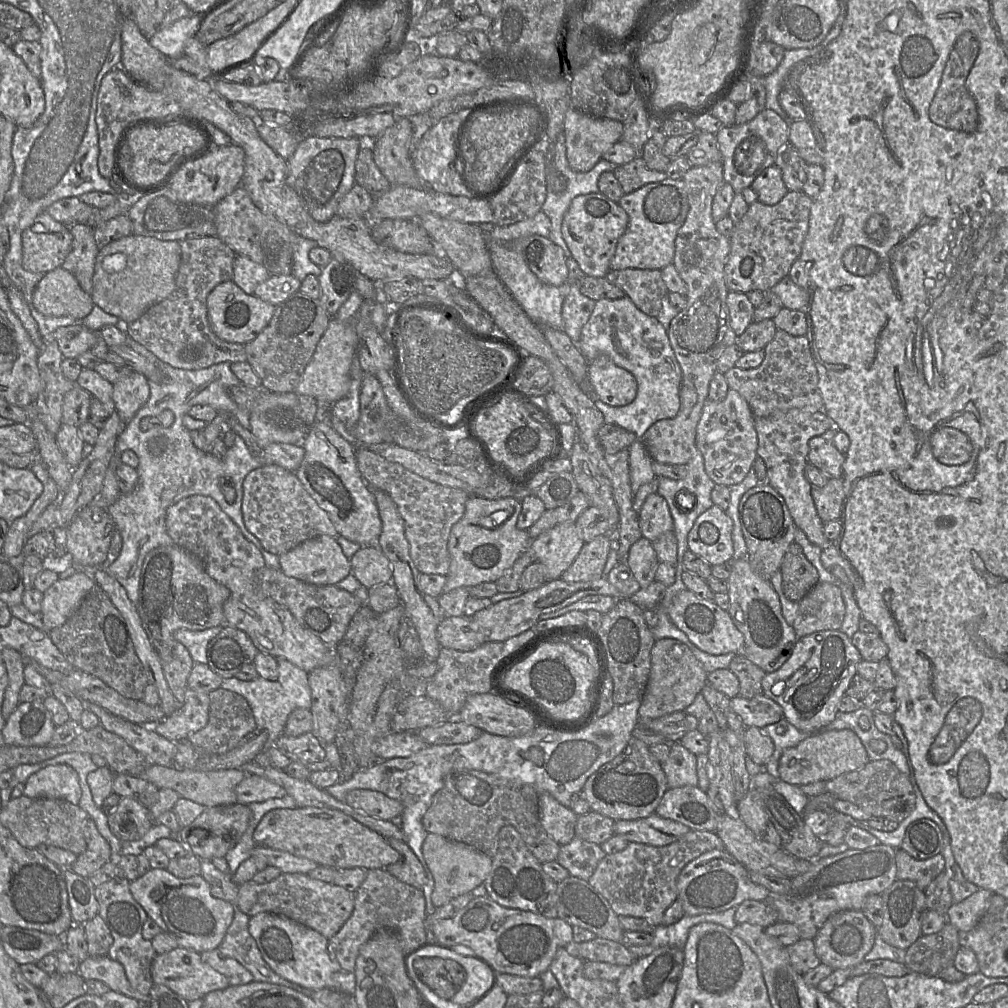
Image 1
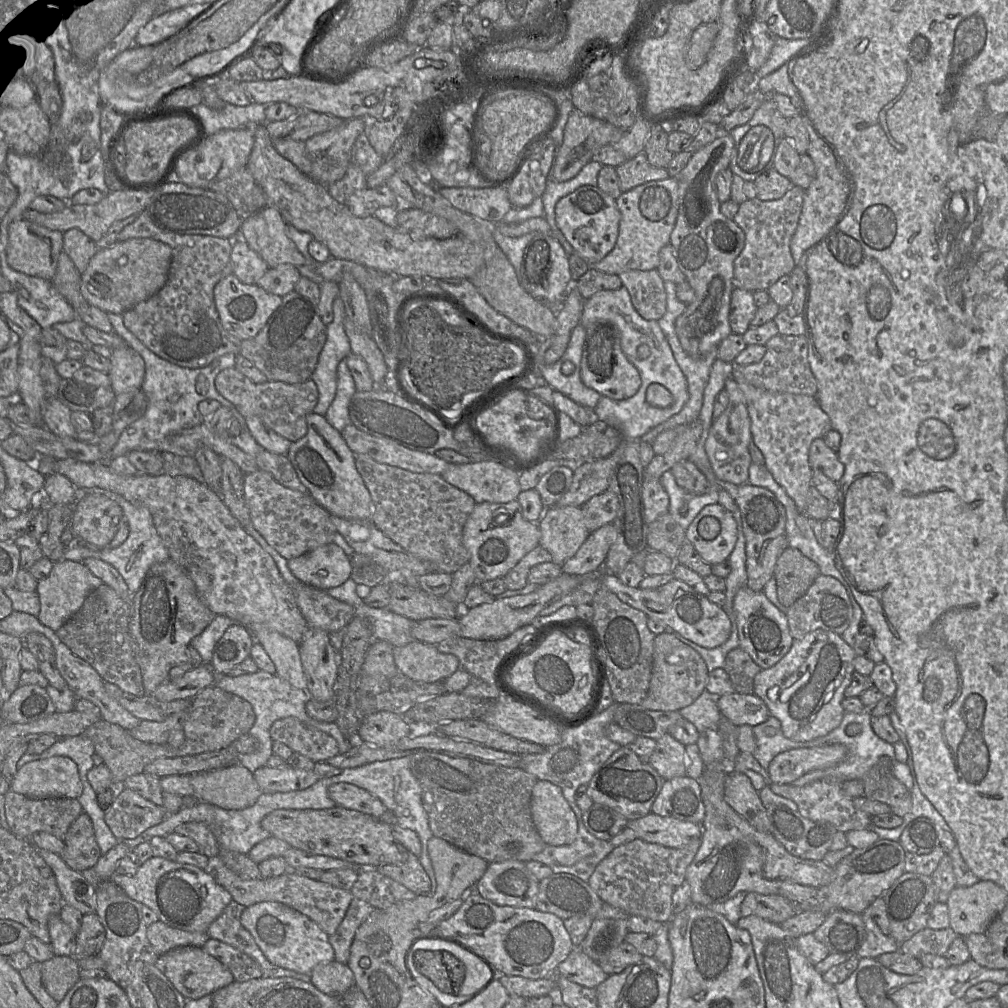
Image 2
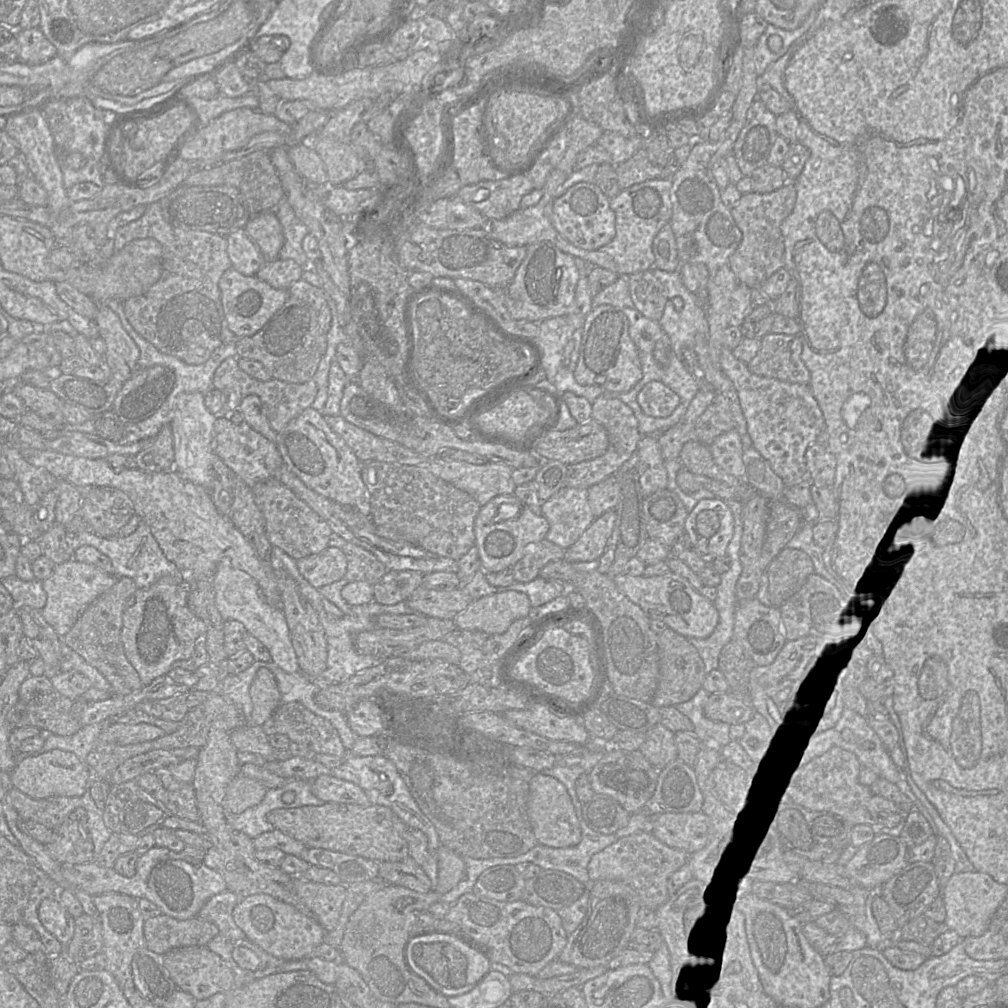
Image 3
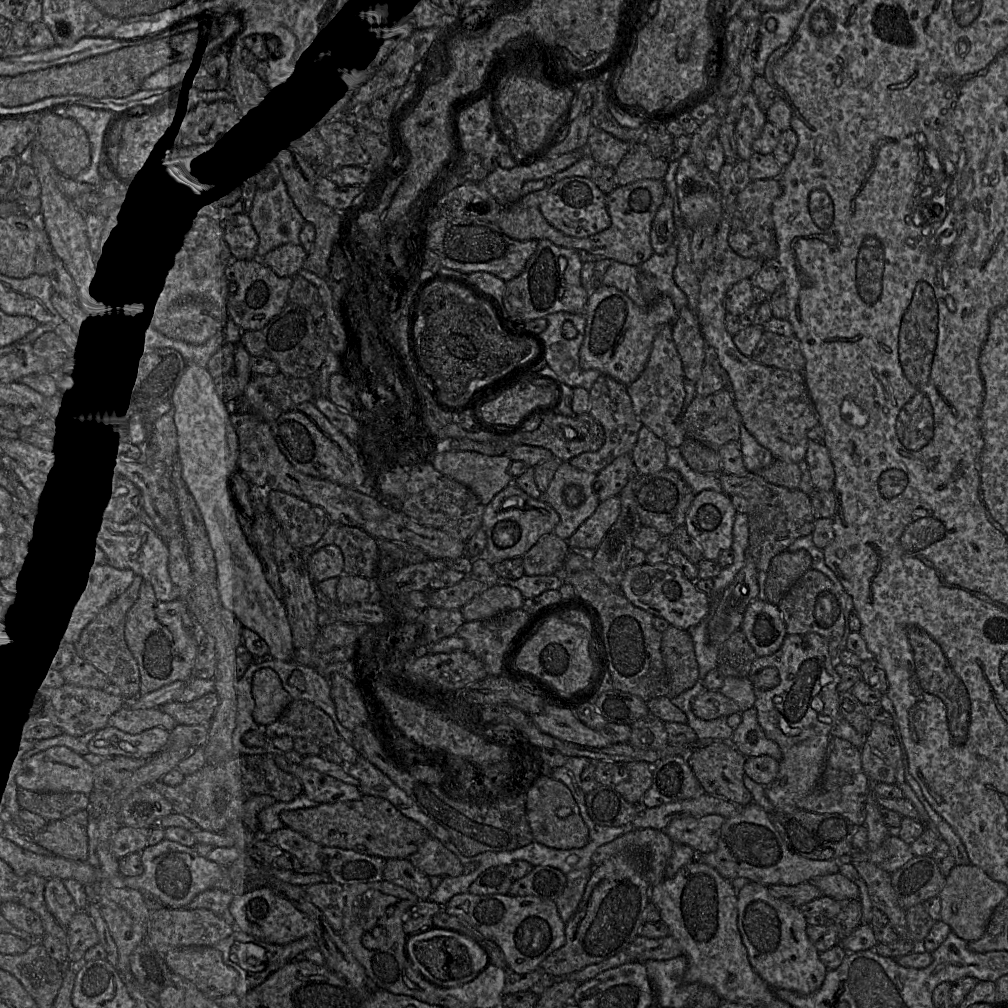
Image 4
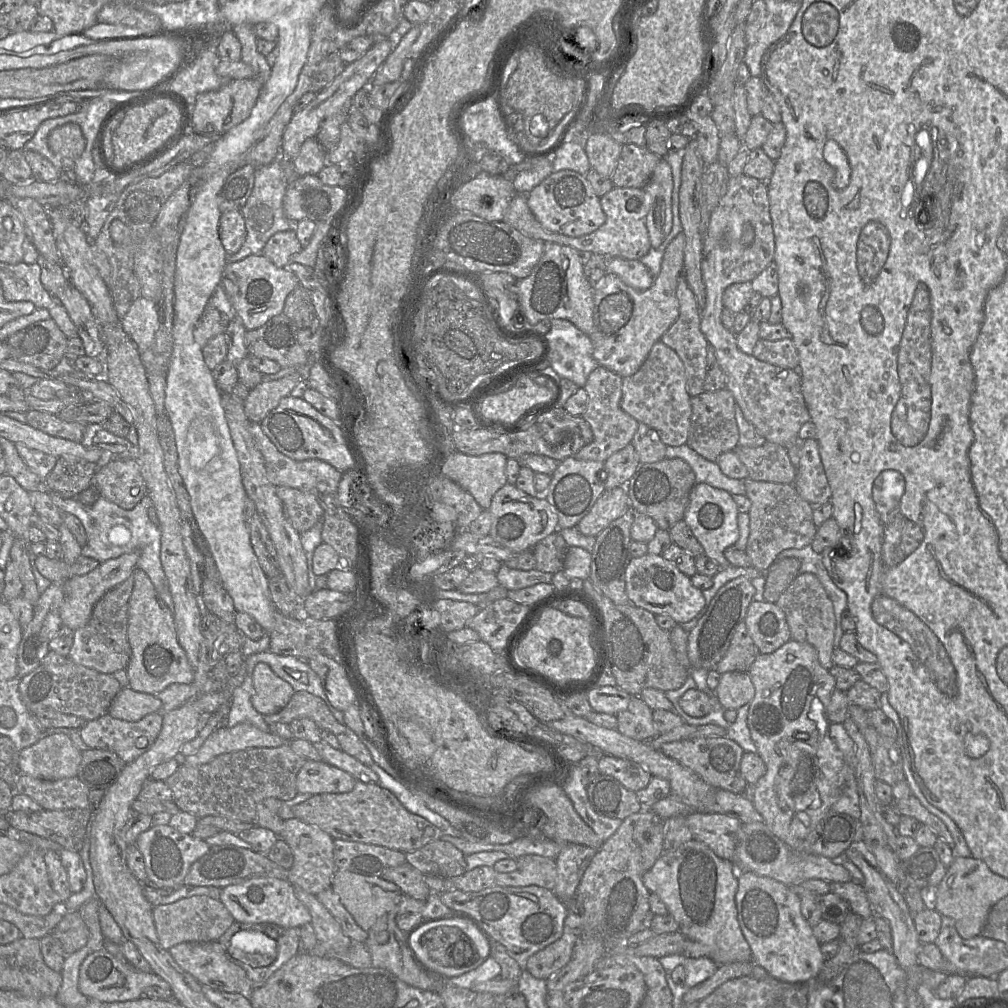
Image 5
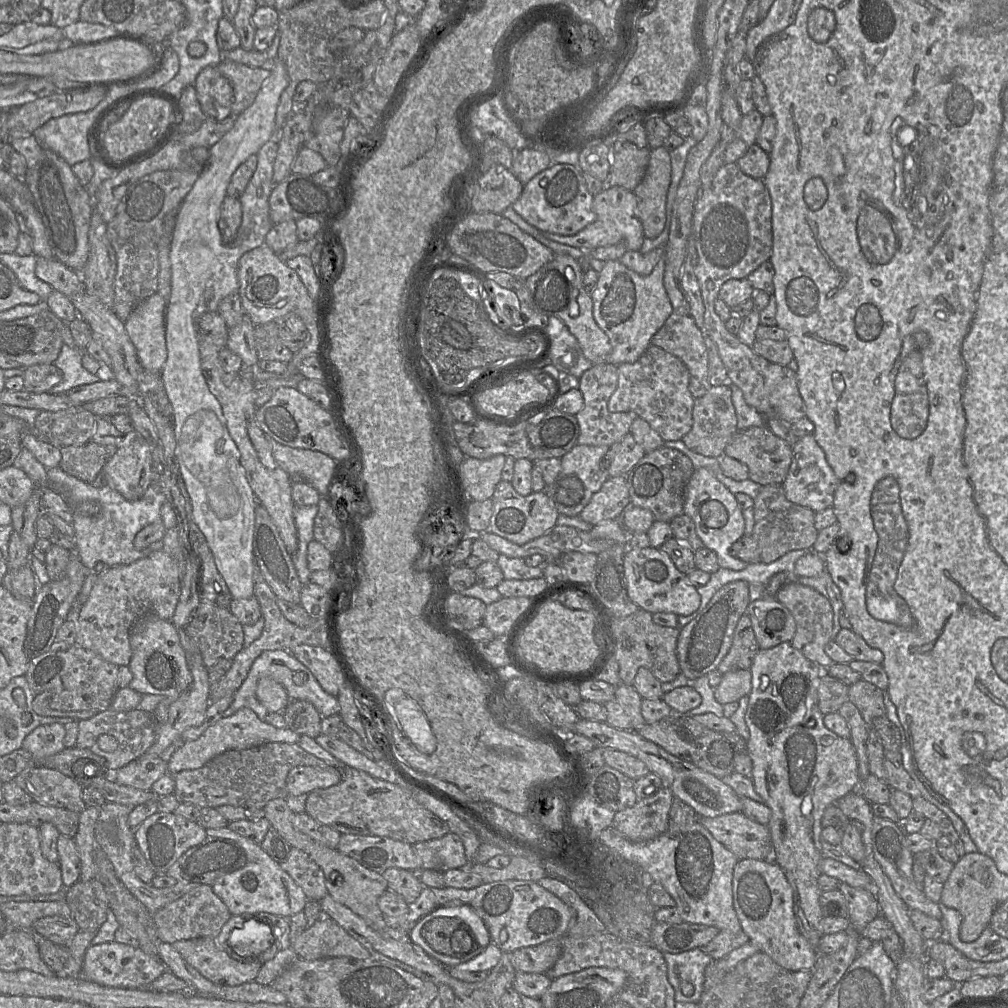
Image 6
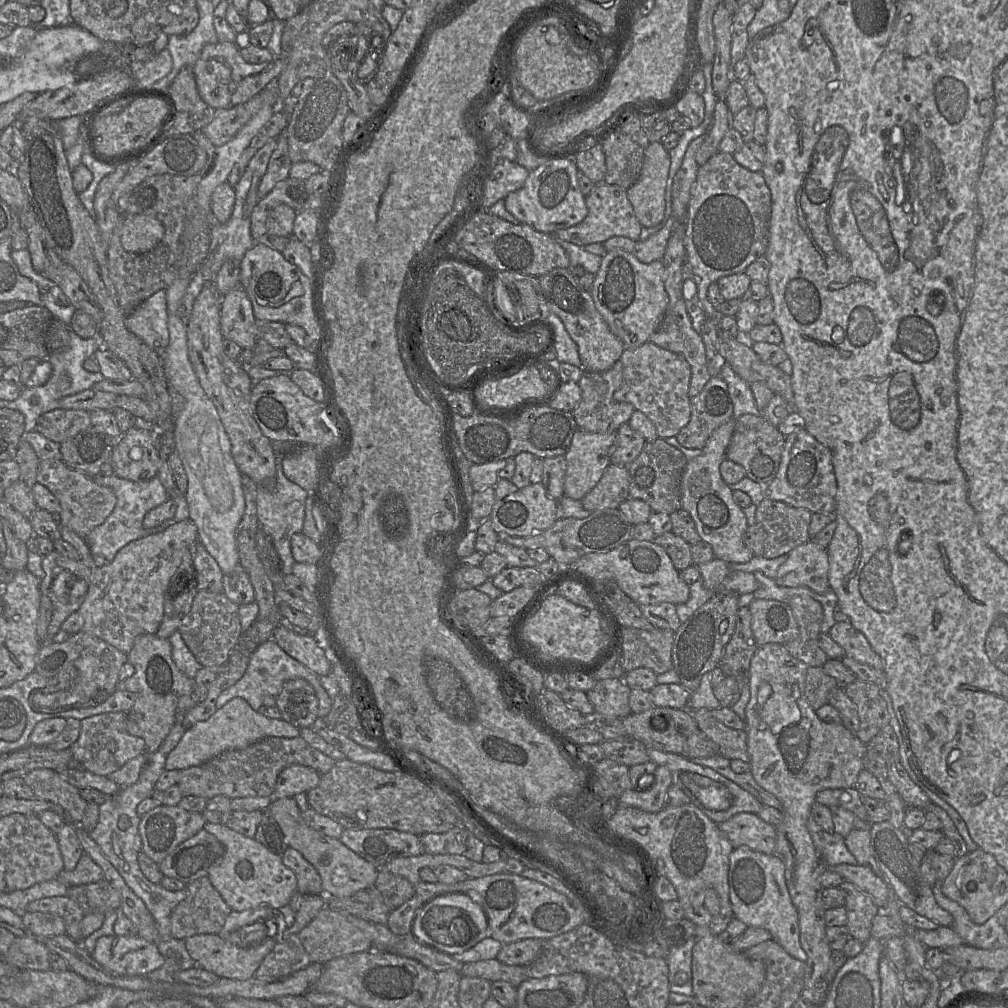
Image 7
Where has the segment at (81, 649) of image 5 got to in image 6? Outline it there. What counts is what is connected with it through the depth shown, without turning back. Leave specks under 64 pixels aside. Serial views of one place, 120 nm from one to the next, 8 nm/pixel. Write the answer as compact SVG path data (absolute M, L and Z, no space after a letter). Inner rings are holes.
M158 550L158 551L152 552L147 557L141 558L130 564L106 567L102 571L99 571L96 573L95 583L91 589L91 592L90 592L89 597L86 600L86 602L84 604L82 604L81 606L79 606L78 608L73 608L72 612L71 612L70 617L75 617L75 621L77 624L77 636L75 639L75 644L82 648L95 652L96 654L101 656L107 662L110 662L118 667L128 666L129 662L130 662L130 658L131 658L130 631L131 631L133 624L139 618L143 617L144 615L146 615L148 613L154 613L163 620L171 620L171 618L174 615L177 603L179 601L179 594L180 594L180 580L179 580L178 564L169 554L167 554L163 550Z

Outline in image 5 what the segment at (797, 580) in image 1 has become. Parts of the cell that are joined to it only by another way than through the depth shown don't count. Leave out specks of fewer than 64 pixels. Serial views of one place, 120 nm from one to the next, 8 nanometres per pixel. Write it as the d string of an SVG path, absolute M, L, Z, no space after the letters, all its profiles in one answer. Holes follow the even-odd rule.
M797 558L776 560L765 572L764 600L776 603L781 594L800 574L801 563Z

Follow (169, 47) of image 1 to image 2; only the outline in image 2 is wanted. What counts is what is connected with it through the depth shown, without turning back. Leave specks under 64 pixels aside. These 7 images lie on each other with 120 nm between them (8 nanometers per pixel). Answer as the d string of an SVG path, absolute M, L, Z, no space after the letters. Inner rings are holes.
M194 4L155 17L138 31L135 44L141 46L158 44L181 31L204 10L203 4Z

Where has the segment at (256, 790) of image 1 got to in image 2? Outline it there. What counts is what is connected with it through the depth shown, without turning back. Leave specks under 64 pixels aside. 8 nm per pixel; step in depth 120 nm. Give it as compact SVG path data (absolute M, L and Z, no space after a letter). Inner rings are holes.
M288 765L277 768L263 766L252 773L262 793L304 790L320 779L312 770L297 769Z

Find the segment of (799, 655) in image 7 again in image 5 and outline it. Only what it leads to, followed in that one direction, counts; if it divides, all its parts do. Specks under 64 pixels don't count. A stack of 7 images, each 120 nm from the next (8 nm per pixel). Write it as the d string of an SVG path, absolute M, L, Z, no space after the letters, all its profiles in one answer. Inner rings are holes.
M812 573L799 574L781 594L776 604L786 616L791 638L812 645L817 651L819 662L825 669L829 670L833 667L836 618L833 603L819 579Z

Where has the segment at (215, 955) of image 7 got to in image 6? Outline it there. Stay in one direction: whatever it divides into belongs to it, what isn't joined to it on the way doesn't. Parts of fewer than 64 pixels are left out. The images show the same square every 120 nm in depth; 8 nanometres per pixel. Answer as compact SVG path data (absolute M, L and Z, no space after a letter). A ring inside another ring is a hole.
M215 938L179 940L172 947L204 978L217 985L238 986L255 981L260 961L239 961L222 949Z

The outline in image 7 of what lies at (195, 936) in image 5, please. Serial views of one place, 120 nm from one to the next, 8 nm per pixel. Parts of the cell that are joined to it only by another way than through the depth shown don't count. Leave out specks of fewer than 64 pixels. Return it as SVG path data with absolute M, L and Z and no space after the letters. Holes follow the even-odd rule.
M208 876L187 886L188 895L171 912L171 936L186 939L199 934L219 934L232 909L212 886Z

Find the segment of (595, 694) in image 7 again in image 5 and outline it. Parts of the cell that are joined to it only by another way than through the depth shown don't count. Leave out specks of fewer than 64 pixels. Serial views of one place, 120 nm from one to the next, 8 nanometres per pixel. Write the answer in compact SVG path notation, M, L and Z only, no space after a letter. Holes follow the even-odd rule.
M632 696L627 709L616 717L617 730L632 739L649 741L660 734L653 720L653 710L639 696Z

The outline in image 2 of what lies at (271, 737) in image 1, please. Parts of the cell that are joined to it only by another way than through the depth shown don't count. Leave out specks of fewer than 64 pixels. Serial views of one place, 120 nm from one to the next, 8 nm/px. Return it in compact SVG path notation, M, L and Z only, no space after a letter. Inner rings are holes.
M258 670L253 674L245 674L237 677L222 675L217 677L215 685L226 692L230 692L243 698L252 707L255 720L247 734L250 734L258 741L258 749L253 753L238 755L238 764L241 764L251 772L265 766L267 760L272 755L273 741L270 735L270 728L272 724L279 719L294 717L305 723L307 726L312 726L327 733L337 741L339 753L344 753L353 746L353 742L348 740L342 734L336 723L322 722L309 717L306 713L306 703L310 700L308 692L306 690L293 687L289 682L276 674L270 674L265 671Z

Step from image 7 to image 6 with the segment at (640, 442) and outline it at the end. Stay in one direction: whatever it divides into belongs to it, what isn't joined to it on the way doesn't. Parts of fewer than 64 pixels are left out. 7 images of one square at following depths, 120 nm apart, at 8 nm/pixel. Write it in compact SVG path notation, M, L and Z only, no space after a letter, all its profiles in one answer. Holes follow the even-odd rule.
M631 433L610 446L605 456L604 467L609 477L625 476L642 459L645 450Z

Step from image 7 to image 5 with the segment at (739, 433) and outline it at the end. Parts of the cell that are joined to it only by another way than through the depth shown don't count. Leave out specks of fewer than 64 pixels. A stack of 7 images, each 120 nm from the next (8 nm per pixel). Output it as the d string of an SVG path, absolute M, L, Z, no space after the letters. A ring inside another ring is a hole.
M766 441L757 447L738 445L734 452L746 466L748 478L755 481L793 484L797 469L784 446Z

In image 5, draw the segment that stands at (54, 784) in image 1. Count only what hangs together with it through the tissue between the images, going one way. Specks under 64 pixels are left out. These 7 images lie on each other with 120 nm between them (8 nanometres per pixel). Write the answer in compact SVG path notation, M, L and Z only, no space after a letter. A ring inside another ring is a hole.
M53 734L22 749L16 756L20 773L43 780L76 777L81 751L65 734Z

